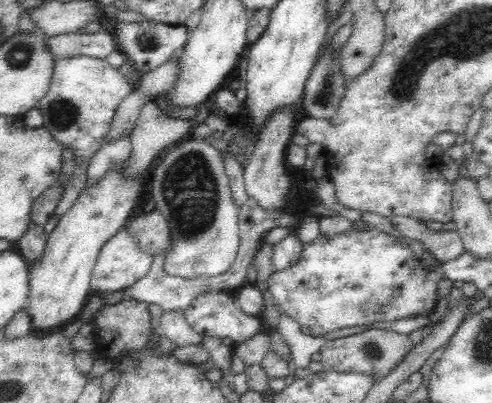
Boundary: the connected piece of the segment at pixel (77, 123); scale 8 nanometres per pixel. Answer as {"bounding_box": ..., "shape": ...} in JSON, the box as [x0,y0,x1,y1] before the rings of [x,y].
{"bounding_box":[37,55,131,237],"shape":[[[80,55],[55,61],[51,87],[47,95],[39,101],[37,108],[43,115],[45,128],[61,144],[73,151],[76,165],[72,180],[62,193],[50,223],[44,227],[45,236],[48,237],[55,230],[61,217],[78,199],[80,189],[86,180],[86,167],[90,157],[93,157],[93,154],[105,143],[119,103],[131,92],[127,77],[117,68],[113,68],[106,59]]]}

